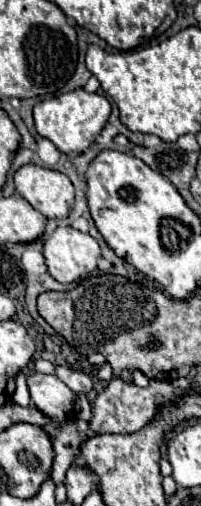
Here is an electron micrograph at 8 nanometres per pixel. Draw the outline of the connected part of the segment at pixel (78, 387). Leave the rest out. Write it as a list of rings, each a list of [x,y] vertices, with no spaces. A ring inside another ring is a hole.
[[[57,367],[57,377],[73,391],[73,393],[87,393],[91,391],[91,375],[71,371],[69,367]]]

